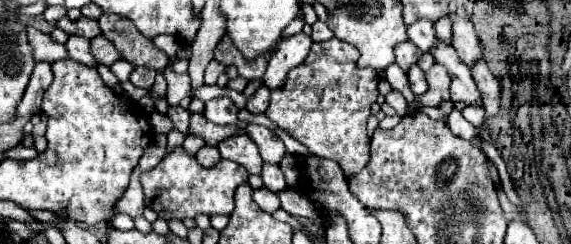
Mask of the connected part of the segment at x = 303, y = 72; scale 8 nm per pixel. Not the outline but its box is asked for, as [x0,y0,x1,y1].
[266,37,378,179]

